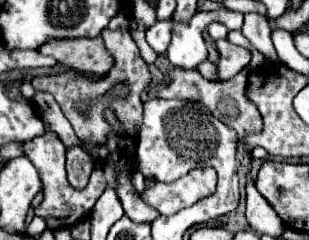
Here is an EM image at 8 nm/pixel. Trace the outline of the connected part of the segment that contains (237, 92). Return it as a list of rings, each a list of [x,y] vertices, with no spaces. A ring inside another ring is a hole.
[[[172,69],[168,75],[170,75],[170,83],[162,91],[158,91],[158,97],[202,103],[204,107],[210,109],[210,113],[216,119],[220,119],[224,125],[228,125],[230,129],[236,131],[236,135],[238,135],[238,153],[248,153],[246,143],[244,143],[246,135],[262,131],[262,115],[256,109],[256,105],[246,97],[246,85],[248,85],[250,69],[240,71],[230,81],[208,81],[198,71],[184,71],[184,69]]]

